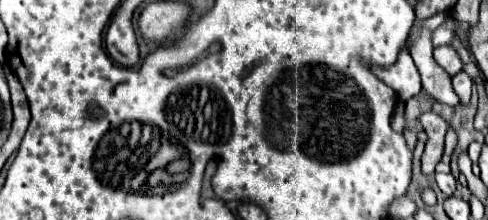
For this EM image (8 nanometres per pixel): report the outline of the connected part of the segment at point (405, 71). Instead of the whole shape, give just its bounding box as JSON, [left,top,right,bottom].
[374,49,422,99]

